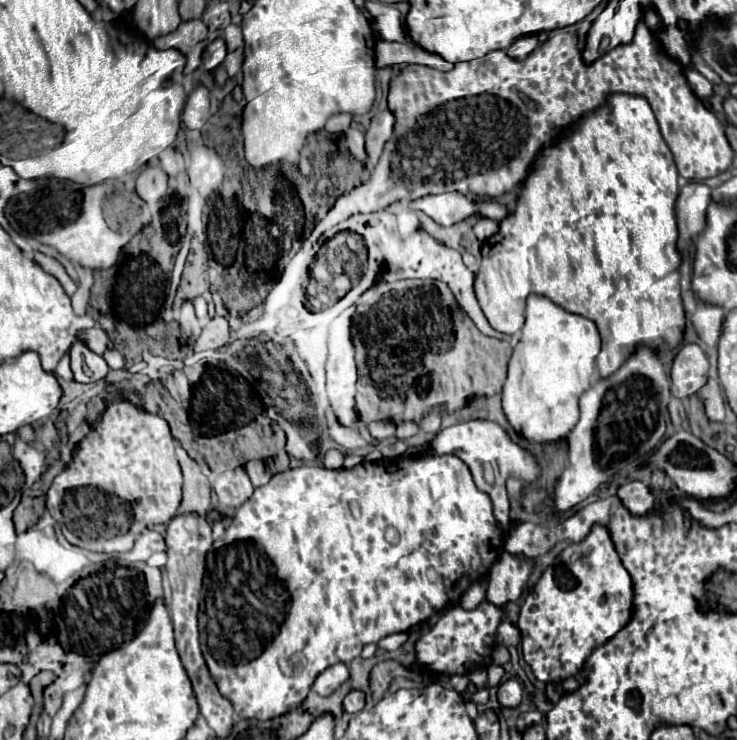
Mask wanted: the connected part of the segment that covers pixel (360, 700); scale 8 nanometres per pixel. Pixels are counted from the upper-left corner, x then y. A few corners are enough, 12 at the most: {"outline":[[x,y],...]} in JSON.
{"outline":[[350,690],[344,698],[344,710],[356,714],[364,708],[364,694]]}

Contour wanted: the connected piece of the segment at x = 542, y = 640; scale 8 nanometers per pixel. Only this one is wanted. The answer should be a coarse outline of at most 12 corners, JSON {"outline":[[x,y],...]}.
{"outline":[[596,524],[522,604],[544,684],[630,622],[634,582]]}

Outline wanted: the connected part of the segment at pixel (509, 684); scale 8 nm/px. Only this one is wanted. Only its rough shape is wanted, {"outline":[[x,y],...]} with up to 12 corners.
{"outline":[[506,680],[498,688],[502,706],[516,708],[524,698],[518,680]]}

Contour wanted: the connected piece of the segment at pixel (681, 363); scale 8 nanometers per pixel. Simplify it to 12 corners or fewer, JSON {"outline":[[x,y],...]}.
{"outline":[[686,344],[672,364],[672,396],[688,398],[708,380],[710,362]]}

